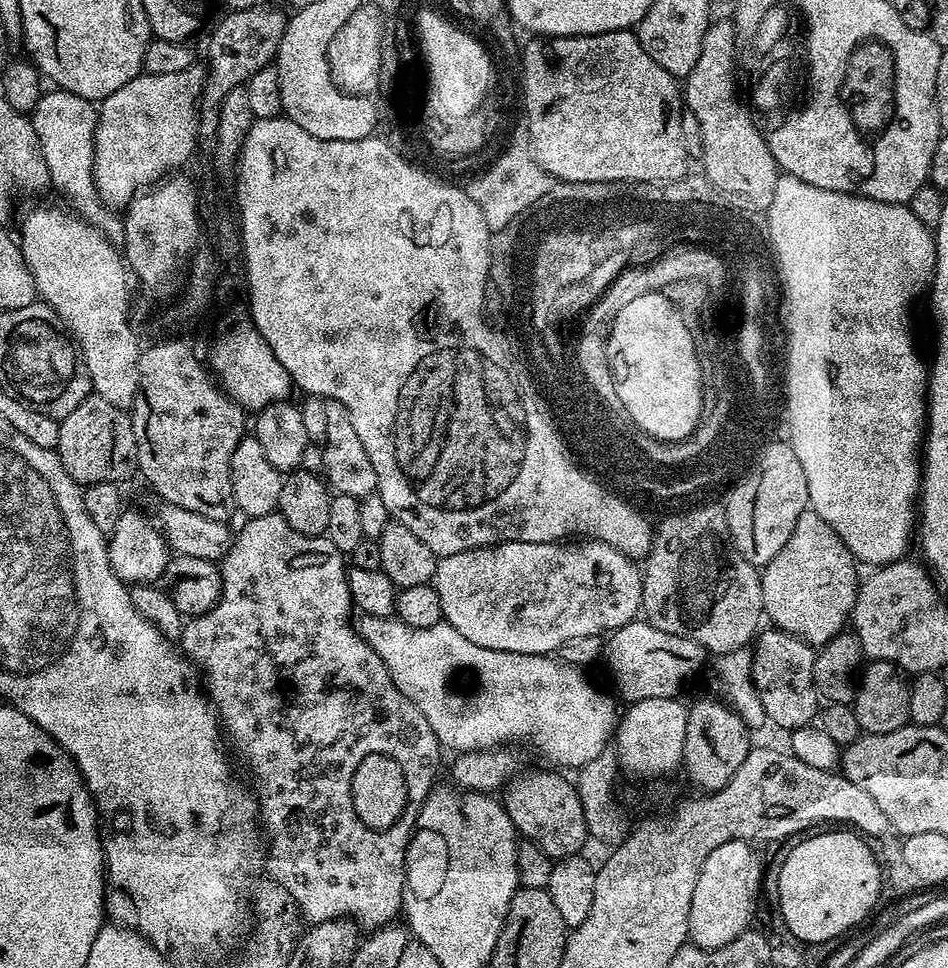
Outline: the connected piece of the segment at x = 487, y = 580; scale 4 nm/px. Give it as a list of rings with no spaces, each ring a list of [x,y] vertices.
[[[584,538],[579,542],[554,544],[511,540],[505,544],[493,544],[490,548],[471,548],[439,557],[434,587],[441,617],[454,626],[458,634],[470,638],[470,642],[490,650],[546,656],[559,653],[562,642],[570,638],[603,637],[637,619],[642,612],[643,581],[637,561],[601,540]]]

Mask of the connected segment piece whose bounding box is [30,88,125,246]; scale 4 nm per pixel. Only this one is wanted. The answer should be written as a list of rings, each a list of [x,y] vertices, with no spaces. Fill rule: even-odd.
[[[53,89],[43,93],[38,106],[30,114],[30,119],[38,135],[39,144],[49,170],[50,183],[67,198],[73,213],[94,225],[108,240],[120,246],[125,240],[123,217],[109,207],[97,190],[93,181],[93,138],[96,136],[97,107],[64,89]]]

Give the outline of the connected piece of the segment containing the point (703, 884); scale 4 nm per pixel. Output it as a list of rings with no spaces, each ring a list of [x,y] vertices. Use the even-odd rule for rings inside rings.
[[[746,840],[722,842],[722,846],[710,850],[710,858],[702,862],[688,915],[691,943],[700,948],[721,948],[749,931],[751,924],[748,923],[760,896],[760,860],[752,848],[755,847]]]

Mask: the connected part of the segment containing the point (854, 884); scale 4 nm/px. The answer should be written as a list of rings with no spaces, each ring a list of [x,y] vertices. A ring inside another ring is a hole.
[[[820,830],[812,835],[789,850],[776,880],[776,892],[780,895],[780,916],[785,926],[808,944],[824,944],[850,931],[871,914],[872,907],[880,900],[881,865],[874,848],[868,845],[871,843],[855,831]]]

